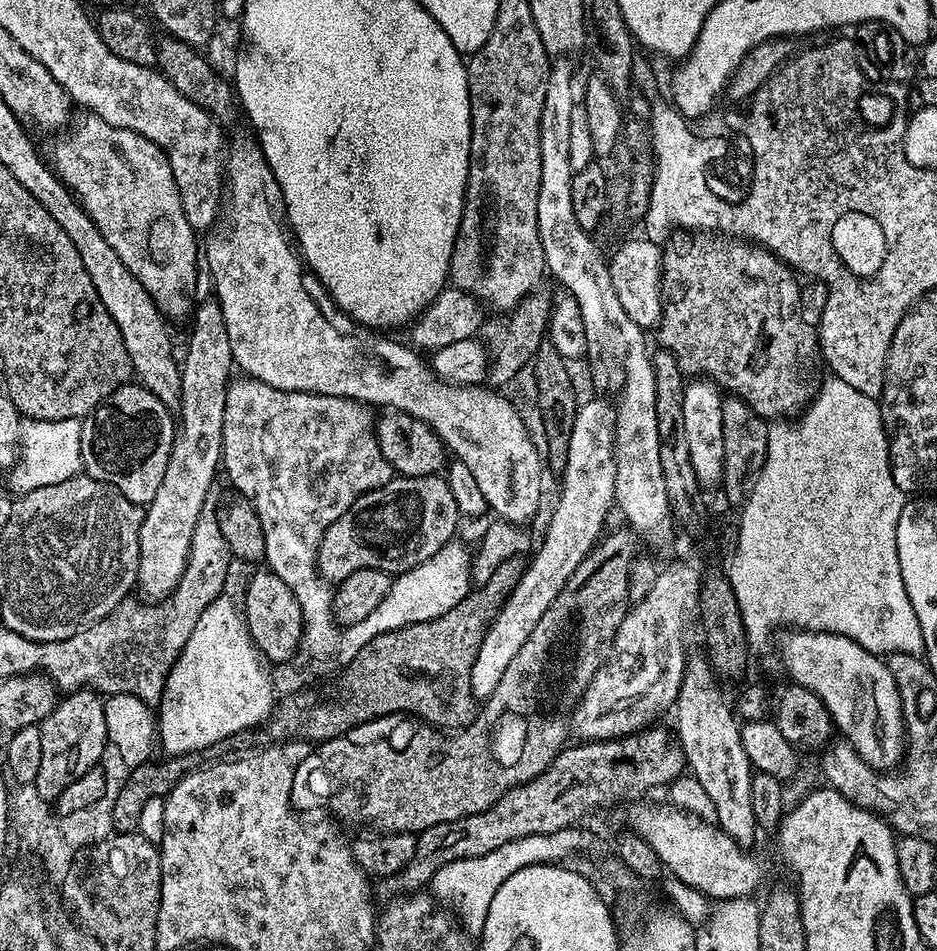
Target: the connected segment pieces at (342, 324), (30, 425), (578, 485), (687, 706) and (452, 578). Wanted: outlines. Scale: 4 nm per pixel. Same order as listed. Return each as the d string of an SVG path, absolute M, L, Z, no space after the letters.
M248 136L238 137L233 144L231 141L230 155L226 160L226 207L222 212L224 228L217 227L208 244L208 268L212 271L212 284L216 287L214 296L220 302L226 334L230 334L235 367L241 373L278 390L341 396L369 406L381 404L381 409L405 412L426 422L439 434L445 449L455 459L470 466L489 509L493 513L496 511L499 519L517 526L527 525L527 520L534 519L540 508L546 464L537 441L536 444L532 441L515 406L506 397L499 396L499 391L488 386L447 384L432 371L415 347L407 343L399 344L388 337L391 335L357 324L333 302L332 295L320 279L306 271L306 261L288 223L282 190L266 162L260 141Z
M30 420L20 426L20 458L7 473L11 491L23 494L82 472L82 423L80 420Z
M588 400L579 405L574 418L574 430L570 430L570 450L566 458L566 466L562 473L564 481L560 484L560 497L556 500L556 509L552 512L552 517L548 520L548 529L544 532L544 541L540 544L540 549L536 552L533 560L527 561L522 578L508 593L506 599L499 605L500 613L491 617L490 623L485 631L482 642L476 651L476 657L472 663L472 669L468 671L468 681L472 687L473 697L477 701L487 700L490 694L494 694L494 686L502 679L502 674L506 674L506 666L510 666L510 661L516 657L518 650L522 650L526 638L538 626L542 614L550 610L554 598L570 582L574 570L582 566L584 559L596 547L605 531L604 523L608 520L608 511L613 511L616 502L616 409L611 403L604 400Z
M689 655L684 661L684 677L680 683L680 693L674 705L676 712L676 728L674 736L678 741L680 749L684 751L684 758L691 775L702 782L702 787L706 789L706 794L714 801L716 811L715 823L730 838L734 838L737 844L748 846L748 843L758 835L754 810L750 806L750 782L754 771L752 763L746 758L746 750L742 750L740 741L741 725L734 715L734 708L731 703L724 701L722 693L716 689L716 682L711 664L707 655Z
M453 542L438 550L434 558L426 564L419 564L408 572L401 572L393 579L390 590L382 602L378 602L375 608L362 622L357 625L350 625L343 629L340 637L338 656L344 662L349 662L370 642L370 638L378 638L383 632L397 631L402 627L411 624L426 622L446 614L454 606L458 606L470 594L472 578L472 557L471 551L464 549L459 542Z

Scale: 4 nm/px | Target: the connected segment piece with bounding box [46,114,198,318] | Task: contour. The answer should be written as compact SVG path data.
M91 114L80 115L57 135L61 136L46 152L52 171L72 189L102 238L110 242L126 270L142 282L165 317L191 317L197 299L198 233L190 226L186 210L182 210L168 156L142 134L115 128Z

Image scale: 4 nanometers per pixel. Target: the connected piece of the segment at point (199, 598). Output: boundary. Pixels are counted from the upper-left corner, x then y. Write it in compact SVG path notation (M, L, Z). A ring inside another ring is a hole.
M216 484L207 492L191 542L187 570L172 595L157 602L129 596L109 615L72 633L70 638L50 643L28 639L28 644L24 644L24 638L21 638L20 644L16 644L16 676L43 669L59 689L68 692L90 687L106 696L130 693L149 704L159 703L169 672L194 632L195 623L211 602L225 591L230 562L234 557L218 521L217 506L222 492L223 489Z

